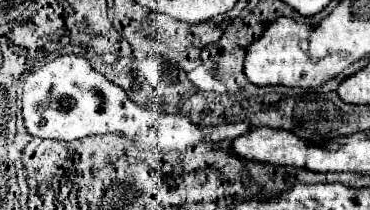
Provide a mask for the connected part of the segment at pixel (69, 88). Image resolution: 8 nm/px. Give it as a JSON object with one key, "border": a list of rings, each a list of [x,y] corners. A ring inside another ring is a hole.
{"border":[[[81,55],[57,57],[55,61],[27,75],[23,87],[23,119],[27,131],[33,137],[41,137],[41,139],[73,141],[87,135],[119,133],[135,141],[139,149],[159,147],[161,151],[183,151],[195,145],[197,141],[215,143],[223,139],[235,139],[251,129],[251,125],[245,121],[199,127],[191,123],[189,117],[185,115],[141,109],[125,95],[121,87],[113,85],[101,73],[93,71],[89,61]]]}

